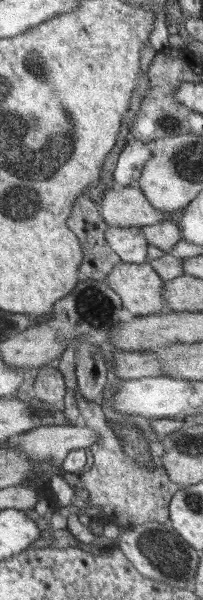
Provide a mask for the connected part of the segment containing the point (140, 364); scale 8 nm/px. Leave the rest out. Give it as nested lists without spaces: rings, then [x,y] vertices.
[[[114,352],[116,374],[122,379],[136,379],[150,376],[165,376],[163,364],[147,352]]]

